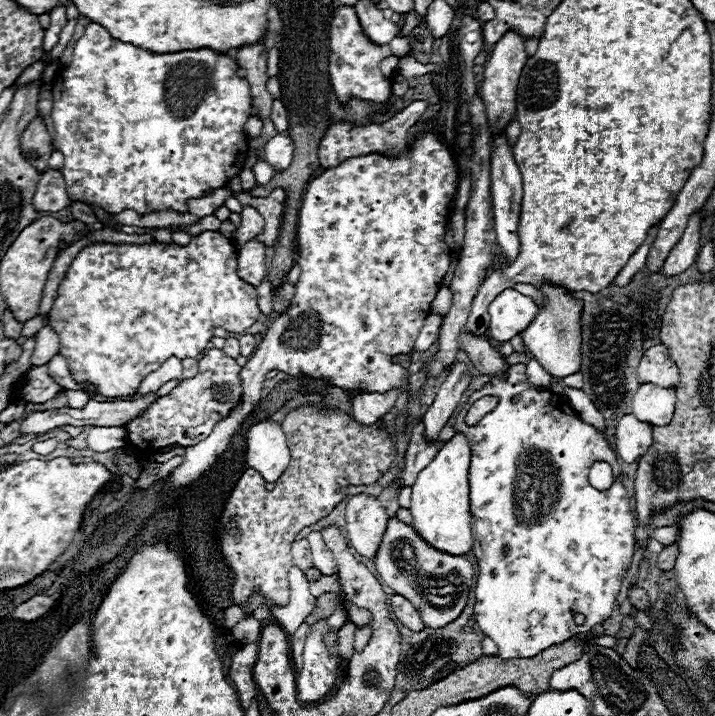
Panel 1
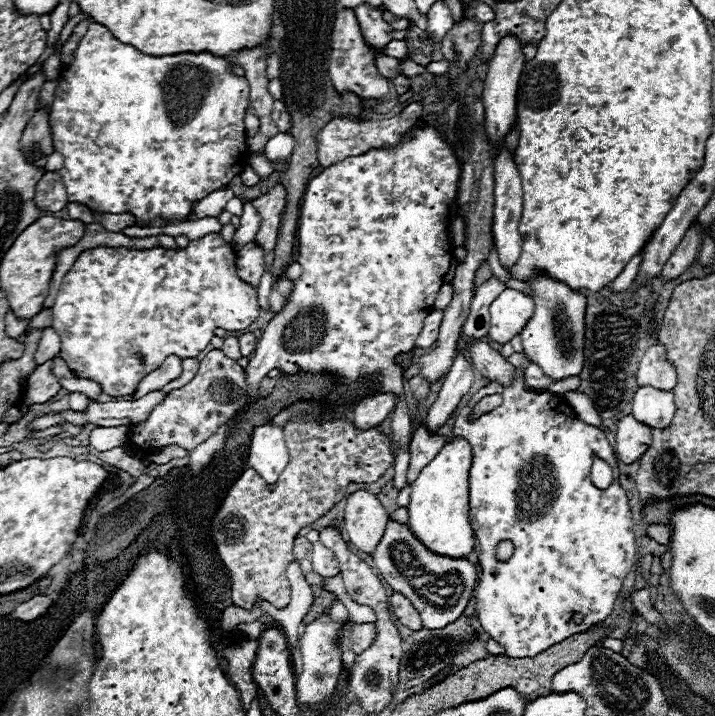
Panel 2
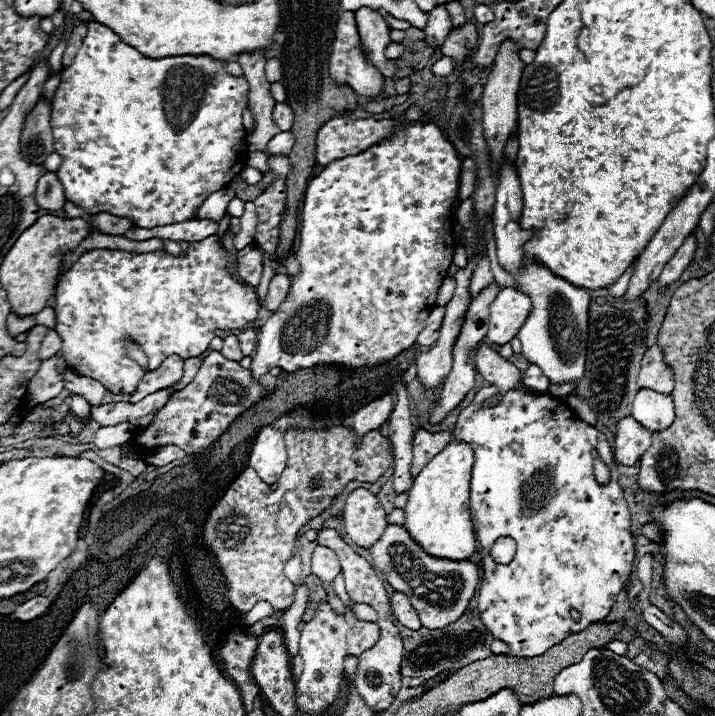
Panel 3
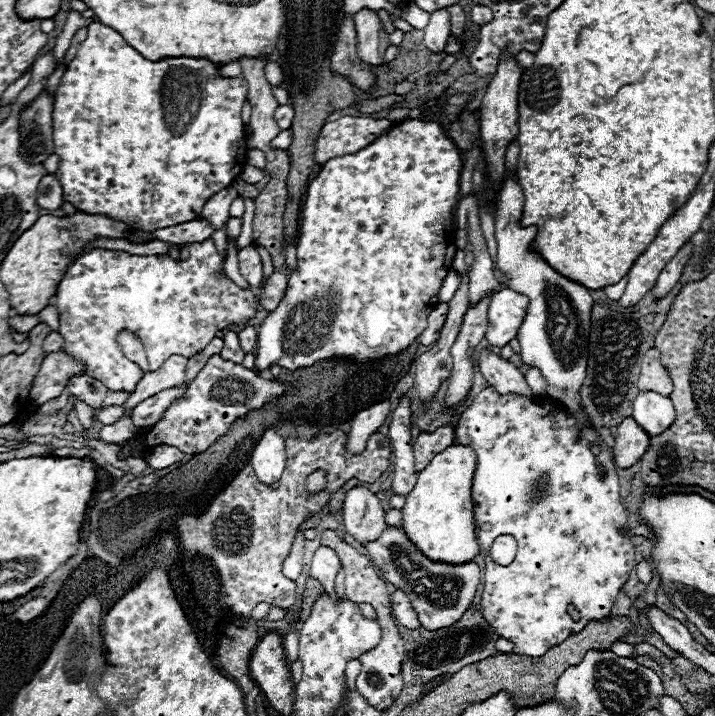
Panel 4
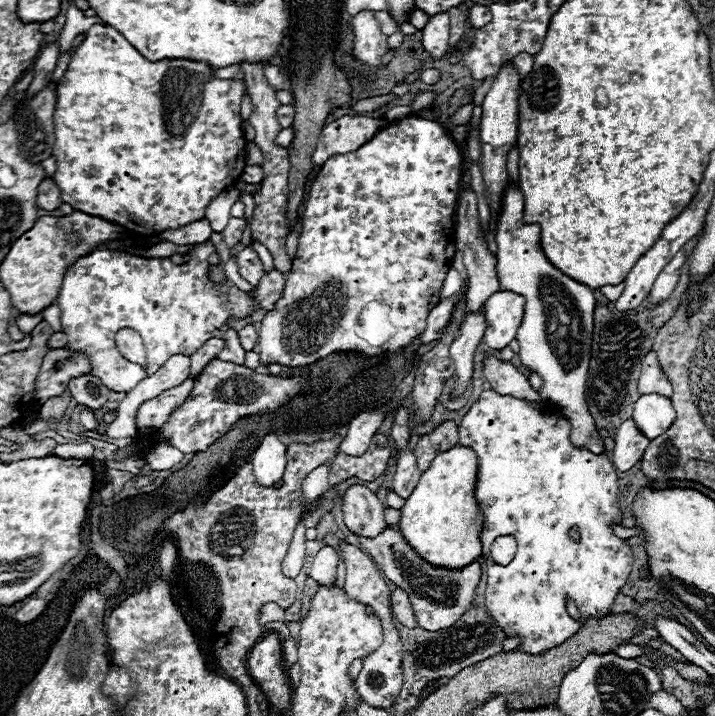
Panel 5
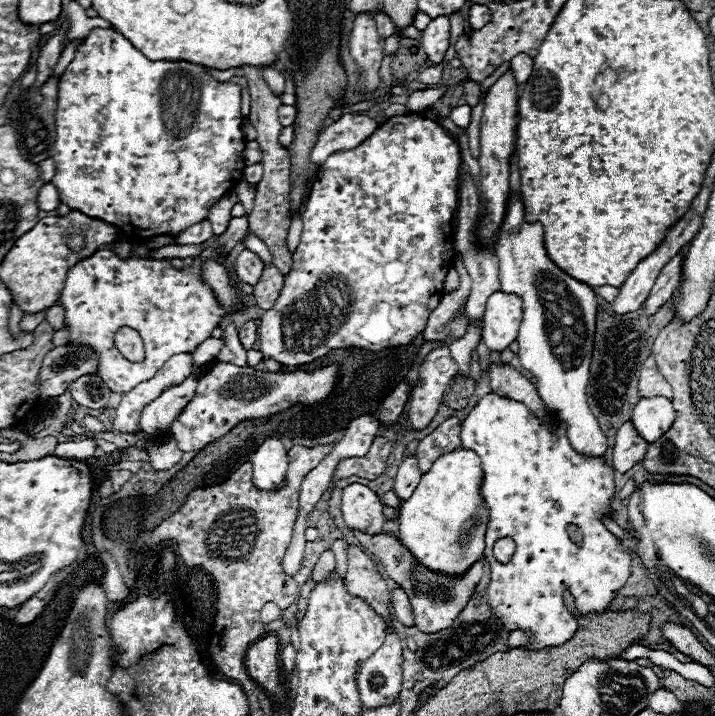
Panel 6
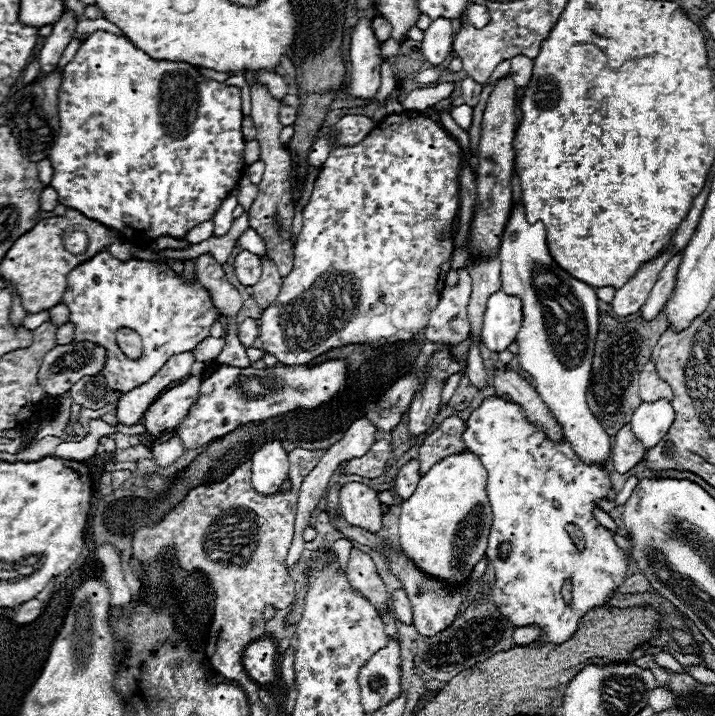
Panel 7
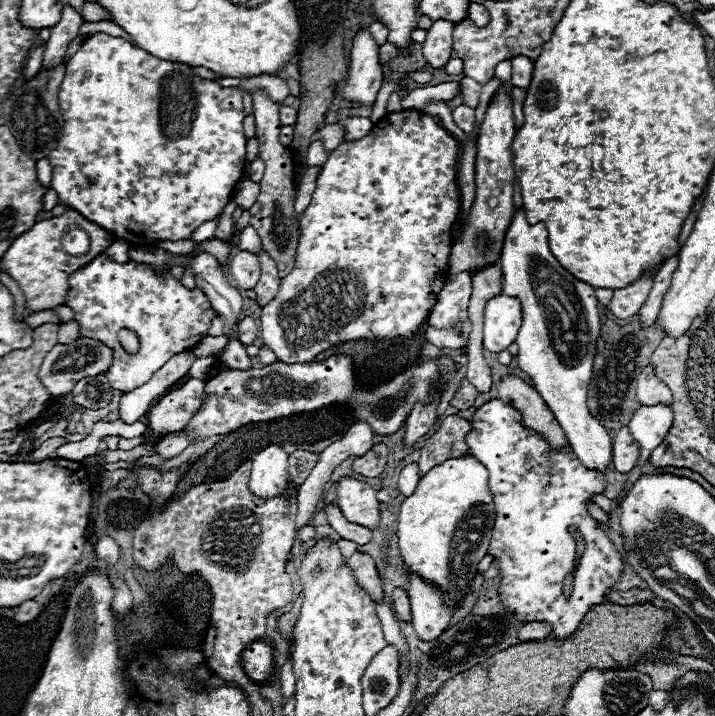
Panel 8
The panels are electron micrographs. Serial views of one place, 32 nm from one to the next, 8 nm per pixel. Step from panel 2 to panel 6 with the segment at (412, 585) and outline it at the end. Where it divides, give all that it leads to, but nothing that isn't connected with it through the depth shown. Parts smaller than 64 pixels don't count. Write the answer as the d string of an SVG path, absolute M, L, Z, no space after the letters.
M352 530L354 538L368 548L368 552L376 554L380 558L380 562L386 566L386 572L390 578L394 578L402 590L406 590L408 598L410 598L410 604L412 604L412 612L414 612L414 622L416 622L416 628L426 632L426 634L434 634L434 632L440 632L448 626L454 624L454 620L458 618L458 614L464 610L466 602L470 600L472 596L472 590L474 586L480 582L482 574L484 574L484 562L476 562L462 578L448 578L448 576L442 576L442 574L434 574L430 570L426 570L424 566L420 566L412 554L392 536L370 536L370 534L364 534L360 530Z

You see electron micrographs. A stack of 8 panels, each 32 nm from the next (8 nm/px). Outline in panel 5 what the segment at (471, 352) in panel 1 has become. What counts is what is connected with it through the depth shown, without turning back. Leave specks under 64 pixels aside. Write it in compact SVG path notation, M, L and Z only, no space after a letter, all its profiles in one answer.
M492 356L486 358L484 376L490 382L492 390L500 396L514 396L526 400L534 408L542 408L542 398L538 396L538 392L530 386L528 378L522 372L518 372L510 362L502 362Z

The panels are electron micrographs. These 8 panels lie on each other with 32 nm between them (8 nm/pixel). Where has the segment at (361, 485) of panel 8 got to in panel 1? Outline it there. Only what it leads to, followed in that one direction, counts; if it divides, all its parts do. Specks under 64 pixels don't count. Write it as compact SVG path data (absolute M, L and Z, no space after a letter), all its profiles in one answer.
M354 494L348 498L346 506L346 536L352 548L374 560L374 554L386 532L388 514L382 504L370 494Z

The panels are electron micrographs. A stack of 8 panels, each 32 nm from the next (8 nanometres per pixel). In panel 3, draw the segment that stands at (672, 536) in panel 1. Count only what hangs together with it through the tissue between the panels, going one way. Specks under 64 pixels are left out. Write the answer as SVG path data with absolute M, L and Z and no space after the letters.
M648 523L644 525L640 529L640 534L655 542L661 542L664 538L662 528L653 523Z

